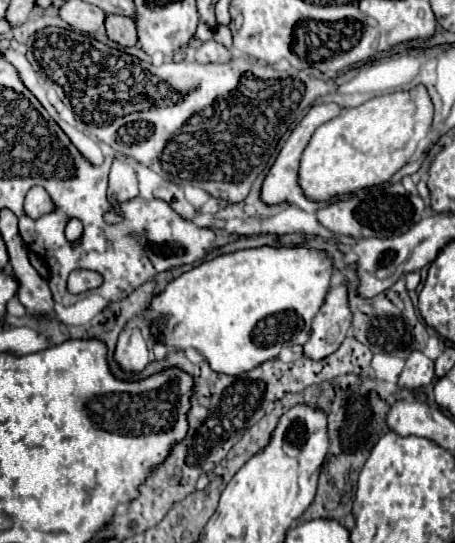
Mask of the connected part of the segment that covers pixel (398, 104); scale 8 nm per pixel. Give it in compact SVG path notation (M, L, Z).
M424 85L408 91L378 95L358 107L342 109L342 113L320 125L300 161L300 185L306 197L328 201L342 193L374 187L402 169L418 143L428 135L434 117L434 105Z

